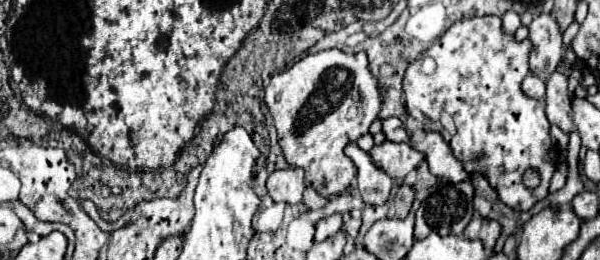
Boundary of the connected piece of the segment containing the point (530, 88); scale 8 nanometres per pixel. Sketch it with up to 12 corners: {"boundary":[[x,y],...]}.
{"boundary":[[528,74],[522,82],[524,94],[544,98],[546,84],[542,78]]}

